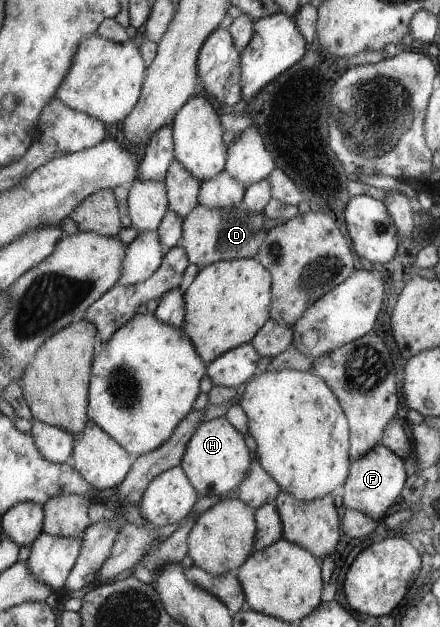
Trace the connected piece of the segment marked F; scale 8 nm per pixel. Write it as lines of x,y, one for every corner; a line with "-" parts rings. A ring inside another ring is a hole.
381,442
370,452
351,462
351,474
344,485
344,505
347,509
365,512
377,521
389,521
391,513
396,510
395,504
401,502
398,498
408,482
406,478
408,472
404,466
404,458

